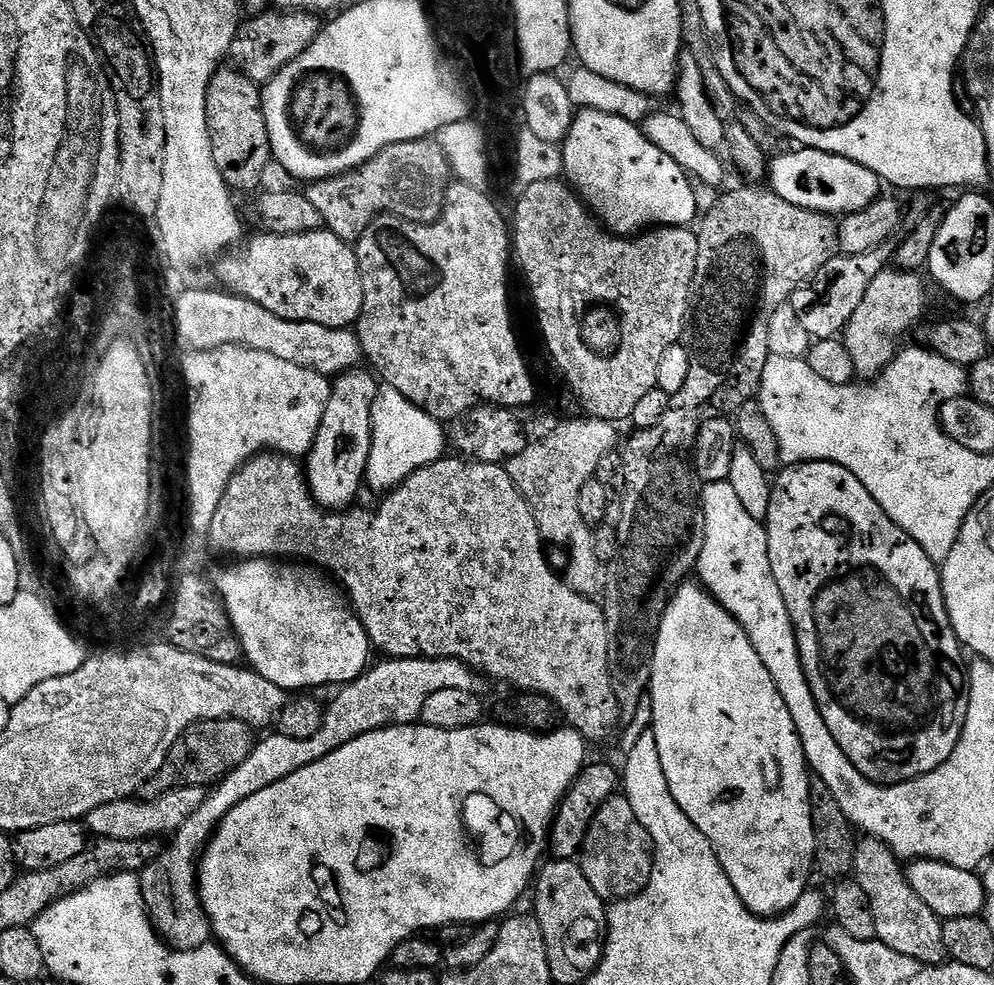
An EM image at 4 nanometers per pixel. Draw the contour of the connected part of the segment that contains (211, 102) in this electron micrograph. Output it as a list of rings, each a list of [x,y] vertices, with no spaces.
[[[218,67],[210,78],[206,94],[206,118],[210,142],[213,143],[214,161],[233,193],[255,193],[261,187],[259,184],[264,180],[268,163],[271,165],[274,160],[264,117],[264,97],[261,85],[246,78],[236,67],[227,67]]]

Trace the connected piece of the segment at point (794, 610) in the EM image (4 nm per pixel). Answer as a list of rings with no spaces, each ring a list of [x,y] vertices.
[[[809,460],[803,464],[793,464],[785,467],[775,477],[766,527],[770,570],[774,570],[774,582],[778,582],[778,590],[782,590],[782,602],[786,602],[786,610],[792,619],[806,682],[810,684],[810,694],[814,694],[814,702],[822,714],[822,722],[826,722],[830,734],[834,734],[834,742],[838,742],[842,754],[846,754],[846,758],[854,762],[856,769],[875,784],[901,784],[930,774],[935,768],[942,766],[942,762],[946,762],[946,758],[954,754],[954,746],[968,719],[968,693],[966,668],[963,663],[960,665],[962,645],[948,617],[940,581],[941,569],[937,561],[931,560],[926,550],[922,550],[922,546],[918,546],[914,538],[907,536],[884,513],[882,506],[874,502],[870,490],[866,490],[866,486],[862,486],[862,482],[858,482],[858,478],[850,474],[850,470],[832,464],[829,460]]]

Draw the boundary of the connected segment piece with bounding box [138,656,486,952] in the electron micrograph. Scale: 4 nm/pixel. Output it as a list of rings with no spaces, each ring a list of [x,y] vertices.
[[[419,656],[405,660],[384,658],[381,661],[381,664],[373,663],[356,680],[351,680],[349,684],[343,685],[337,691],[340,693],[332,701],[327,701],[322,728],[318,730],[318,734],[314,734],[314,738],[299,740],[298,738],[286,738],[279,734],[271,734],[272,736],[266,737],[261,744],[259,741],[246,758],[246,762],[242,762],[242,766],[235,768],[230,775],[225,776],[205,795],[202,806],[198,806],[198,810],[194,810],[194,814],[190,814],[190,818],[186,818],[186,822],[182,822],[182,826],[178,826],[178,830],[172,833],[167,843],[161,847],[158,858],[154,858],[139,872],[140,893],[144,899],[144,907],[148,909],[148,915],[152,918],[152,927],[155,928],[157,936],[165,944],[178,949],[179,952],[185,952],[186,950],[198,950],[213,939],[212,923],[200,901],[198,861],[208,841],[211,840],[216,828],[222,822],[222,818],[226,818],[226,814],[230,814],[230,810],[234,810],[234,806],[238,806],[238,802],[250,798],[250,794],[258,794],[258,790],[266,790],[266,786],[274,786],[274,782],[302,770],[302,766],[310,766],[310,762],[318,762],[318,758],[326,758],[326,754],[338,750],[338,746],[346,746],[346,742],[354,742],[354,738],[358,738],[362,734],[370,734],[379,728],[393,728],[395,724],[417,723],[422,714],[422,706],[426,706],[426,698],[430,698],[430,694],[435,694],[437,690],[470,690],[480,694],[483,693],[484,684],[486,685],[485,677],[473,672],[472,669],[457,660],[447,660],[446,658],[431,660],[425,656]]]

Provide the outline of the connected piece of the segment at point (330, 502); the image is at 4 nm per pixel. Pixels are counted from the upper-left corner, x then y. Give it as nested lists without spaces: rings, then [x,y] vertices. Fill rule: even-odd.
[[[349,370],[332,380],[332,393],[330,402],[326,402],[326,414],[322,414],[322,426],[318,426],[318,434],[306,457],[308,491],[320,507],[329,510],[347,510],[353,507],[357,503],[356,495],[360,492],[360,484],[362,488],[365,483],[364,475],[372,445],[372,403],[378,391],[378,380],[371,371],[360,371]]]

